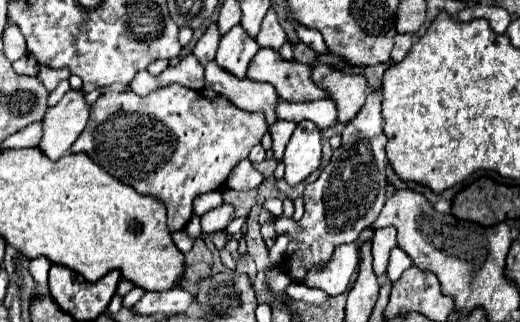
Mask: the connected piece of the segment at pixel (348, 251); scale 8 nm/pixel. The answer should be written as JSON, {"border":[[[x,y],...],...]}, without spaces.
{"border":[[[368,227],[361,232],[356,242],[338,246],[332,262],[330,262],[324,270],[310,272],[310,276],[306,278],[304,284],[310,286],[310,288],[320,288],[320,290],[328,292],[330,296],[342,294],[342,292],[348,288],[352,274],[356,272],[356,264],[358,264],[358,244],[364,242],[364,240],[368,240],[374,232],[375,230]]]}

